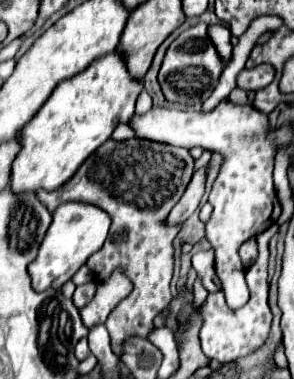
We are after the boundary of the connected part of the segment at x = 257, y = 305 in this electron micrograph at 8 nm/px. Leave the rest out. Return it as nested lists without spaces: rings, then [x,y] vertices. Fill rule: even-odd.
[[[273,223],[266,231],[257,236],[258,259],[246,269],[246,283],[250,287],[250,301],[242,309],[230,309],[226,305],[224,291],[218,291],[218,293],[210,293],[200,307],[194,307],[194,303],[190,301],[180,311],[180,315],[178,315],[178,323],[180,323],[178,331],[180,333],[184,333],[190,327],[190,319],[194,315],[202,317],[200,343],[202,343],[202,349],[204,349],[208,359],[228,363],[228,361],[234,361],[234,359],[240,359],[240,357],[254,353],[268,339],[270,325],[272,325],[272,311],[270,311],[270,305],[268,305],[268,287],[270,287],[270,283],[268,283],[268,259],[270,259],[268,243],[276,235],[278,229],[278,224]]]

